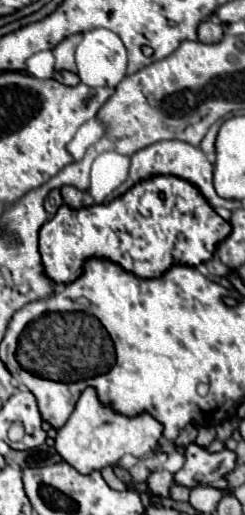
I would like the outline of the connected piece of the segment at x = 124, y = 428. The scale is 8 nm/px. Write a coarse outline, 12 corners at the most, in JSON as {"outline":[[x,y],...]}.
{"outline":[[85,388],[57,452],[77,472],[159,450],[163,424]]}

